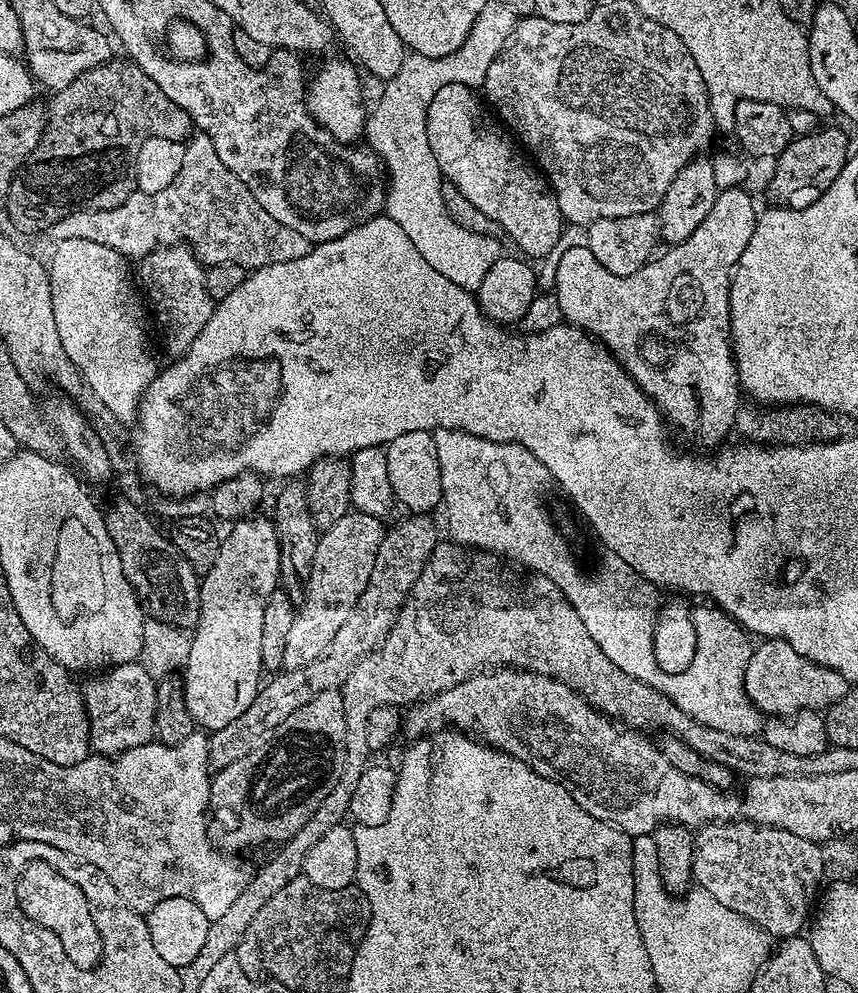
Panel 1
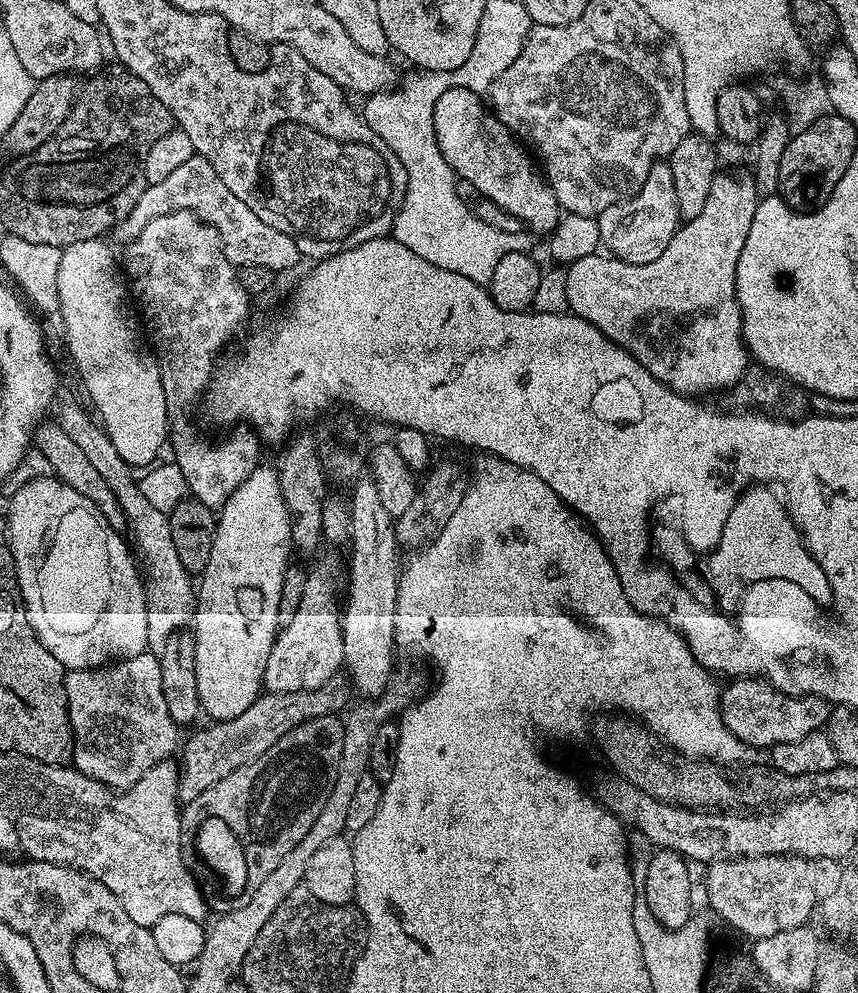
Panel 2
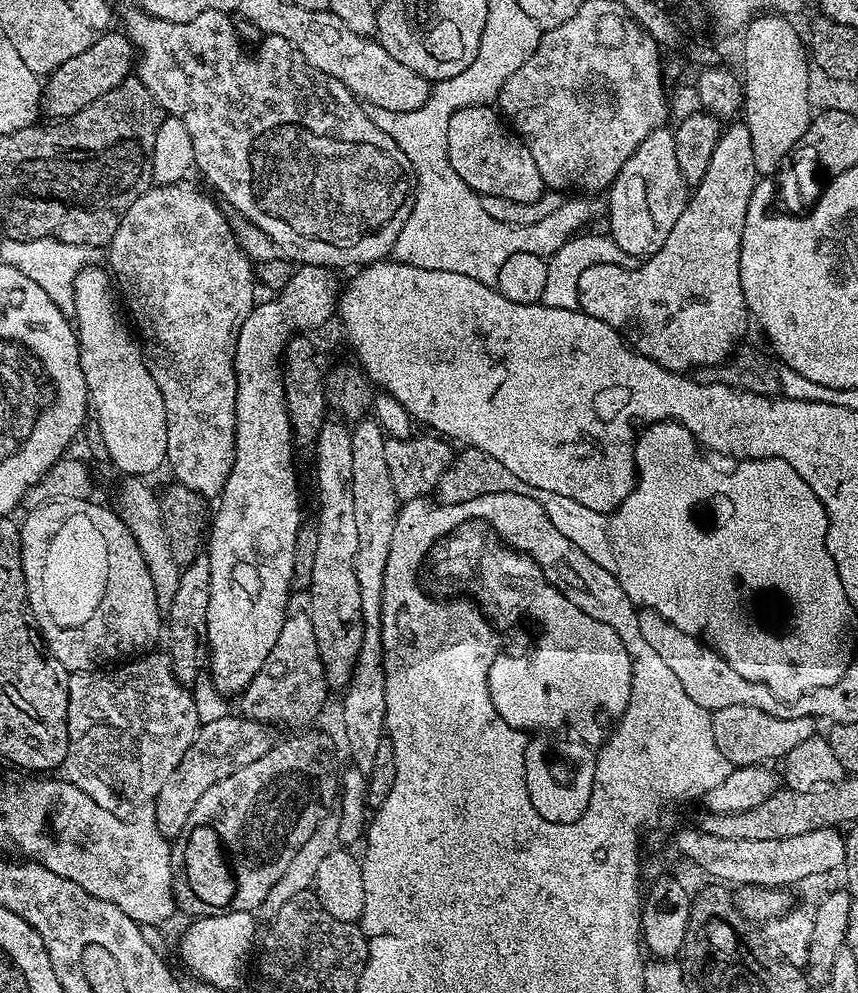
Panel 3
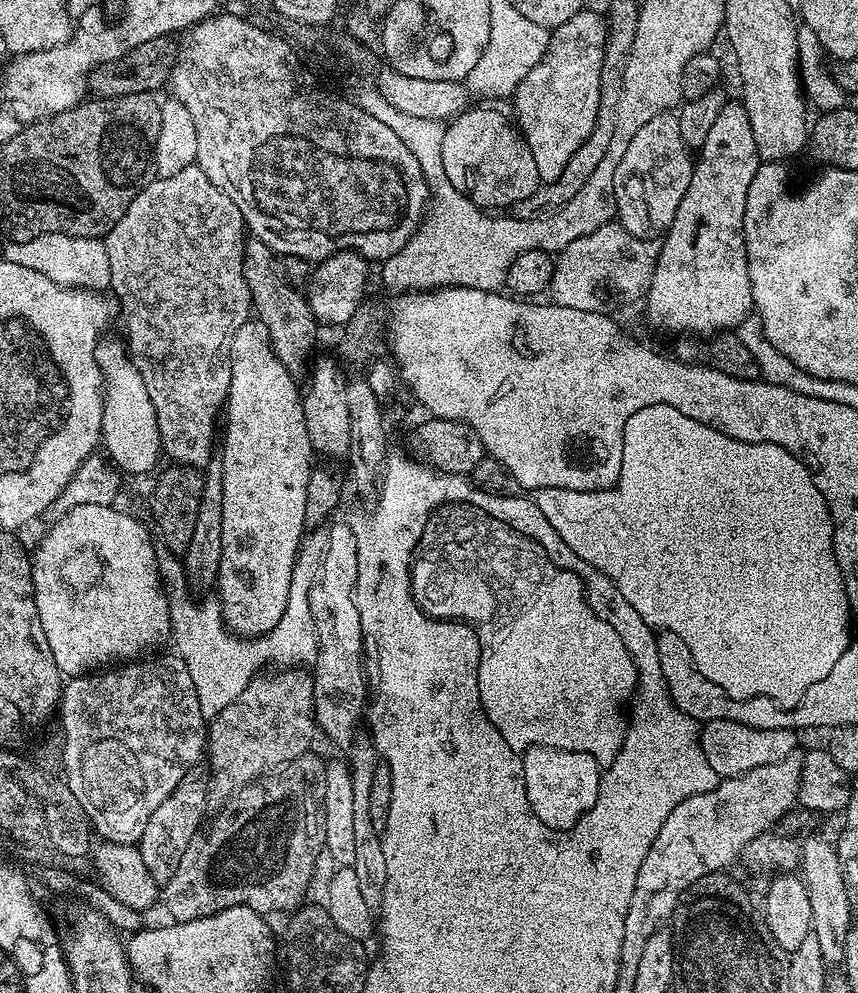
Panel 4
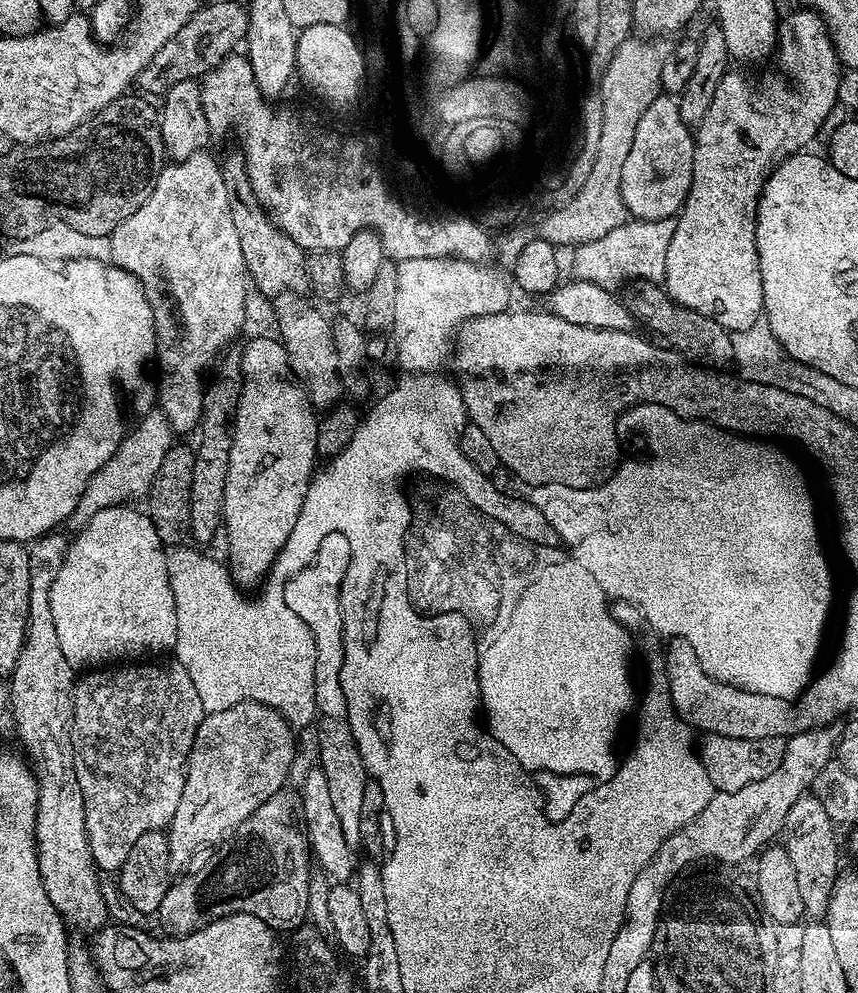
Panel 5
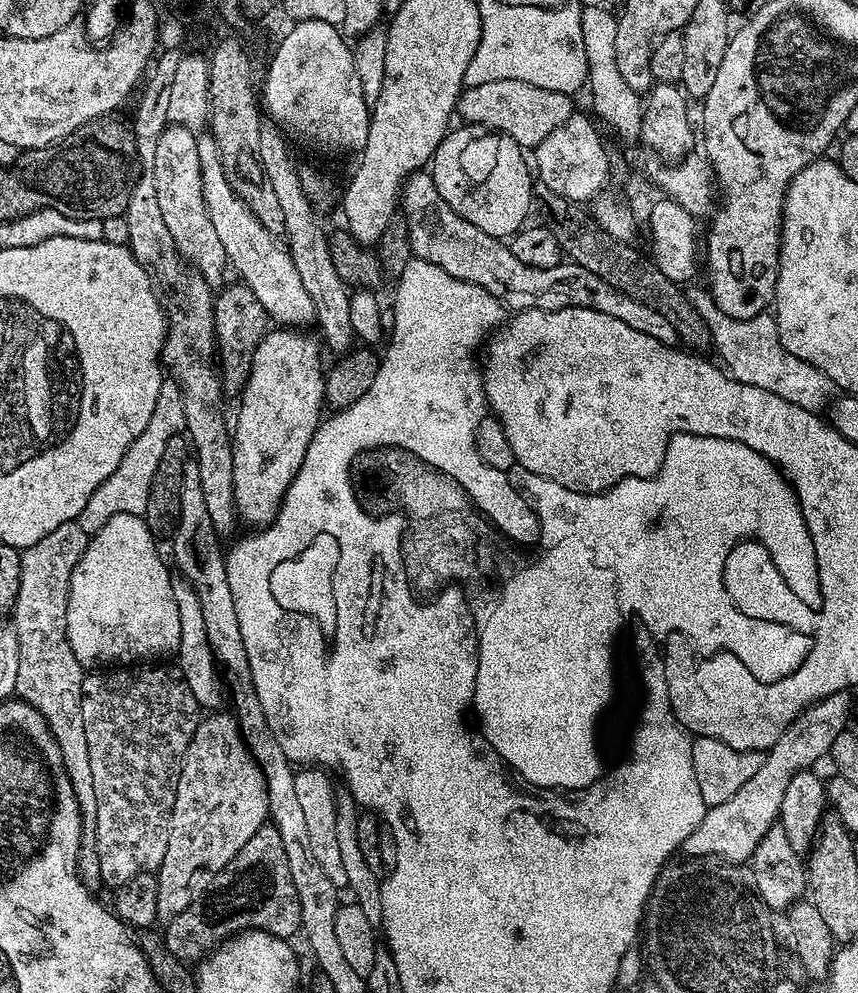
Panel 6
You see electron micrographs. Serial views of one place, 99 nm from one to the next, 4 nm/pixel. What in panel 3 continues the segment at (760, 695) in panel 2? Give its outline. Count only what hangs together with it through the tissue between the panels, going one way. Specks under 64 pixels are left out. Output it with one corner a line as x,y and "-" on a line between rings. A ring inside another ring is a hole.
739,704
734,708
726,708
715,719
716,740
719,741
720,750
726,759
734,766
749,768
752,764
767,765
768,760
783,761
794,746
806,742
806,738
817,735
817,721
810,716
790,718
787,714
775,716
764,708
755,708

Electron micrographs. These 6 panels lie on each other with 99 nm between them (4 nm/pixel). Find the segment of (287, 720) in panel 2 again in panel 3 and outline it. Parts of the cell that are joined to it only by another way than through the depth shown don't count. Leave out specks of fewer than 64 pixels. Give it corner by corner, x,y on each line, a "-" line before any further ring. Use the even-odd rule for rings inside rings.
225,714
218,718
218,722
201,724
194,742
190,742
190,750
186,750
186,754
182,754
182,762
174,766
174,774
162,782
162,790
158,790
154,801
154,823
164,837
179,837
182,826
186,826
186,820
190,818
190,812
194,806
198,806
198,798
202,798
210,786
222,782
222,778
230,778
230,774
242,770
242,766
258,762
258,758
262,758
262,754
277,743
278,736
272,733
275,731
267,723
235,715

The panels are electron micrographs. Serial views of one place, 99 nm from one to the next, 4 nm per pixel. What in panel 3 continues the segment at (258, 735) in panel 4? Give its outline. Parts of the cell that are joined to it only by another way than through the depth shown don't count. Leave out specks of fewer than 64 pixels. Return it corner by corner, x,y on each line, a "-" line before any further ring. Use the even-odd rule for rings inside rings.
304,611
285,619
282,634
278,634
278,642
274,642
274,650
270,650
262,670
258,670
250,686
239,693
239,711
249,720
267,722
272,726
289,724
296,730
311,725
308,723
323,710
328,695
330,689
318,654
318,642
312,636
312,618

